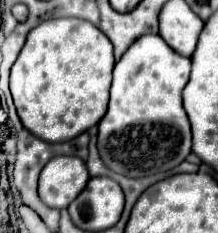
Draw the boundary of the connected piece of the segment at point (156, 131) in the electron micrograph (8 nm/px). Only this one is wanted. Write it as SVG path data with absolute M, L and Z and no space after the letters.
M143 35L131 43L113 69L111 101L105 117L99 121L97 149L103 163L127 177L145 177L161 171L171 171L191 153L191 127L183 109L181 91L189 81L191 59L175 53L159 35Z

